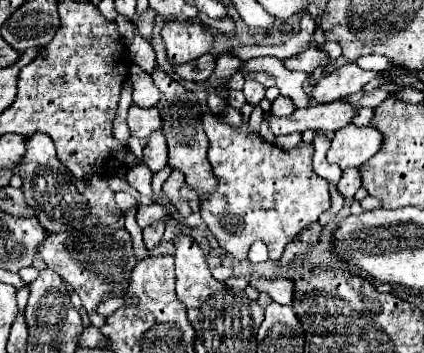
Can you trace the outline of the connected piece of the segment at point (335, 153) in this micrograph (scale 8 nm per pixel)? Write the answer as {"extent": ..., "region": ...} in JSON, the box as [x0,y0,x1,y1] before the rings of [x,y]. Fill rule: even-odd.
{"extent":[328,125,382,171],"region":[[[346,125],[336,131],[328,149],[328,163],[338,165],[342,171],[348,167],[360,167],[382,145],[382,135],[372,127]]]}

